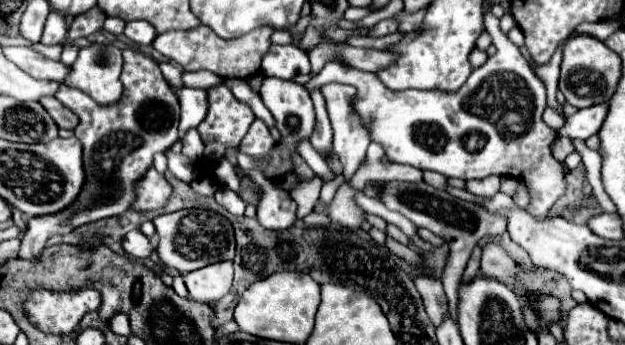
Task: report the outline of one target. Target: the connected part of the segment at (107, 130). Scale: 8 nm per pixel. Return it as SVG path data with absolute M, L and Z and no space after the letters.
M123 50L123 98L113 106L99 106L81 90L61 84L57 98L79 116L79 126L73 130L83 146L83 170L85 182L75 198L75 202L55 214L31 216L27 220L27 232L19 250L19 258L37 258L45 248L45 242L55 234L69 234L75 228L97 222L101 218L119 216L131 208L137 196L137 184L143 174L153 166L153 156L157 152L169 150L177 142L179 124L179 102L163 78L159 64L149 56Z

